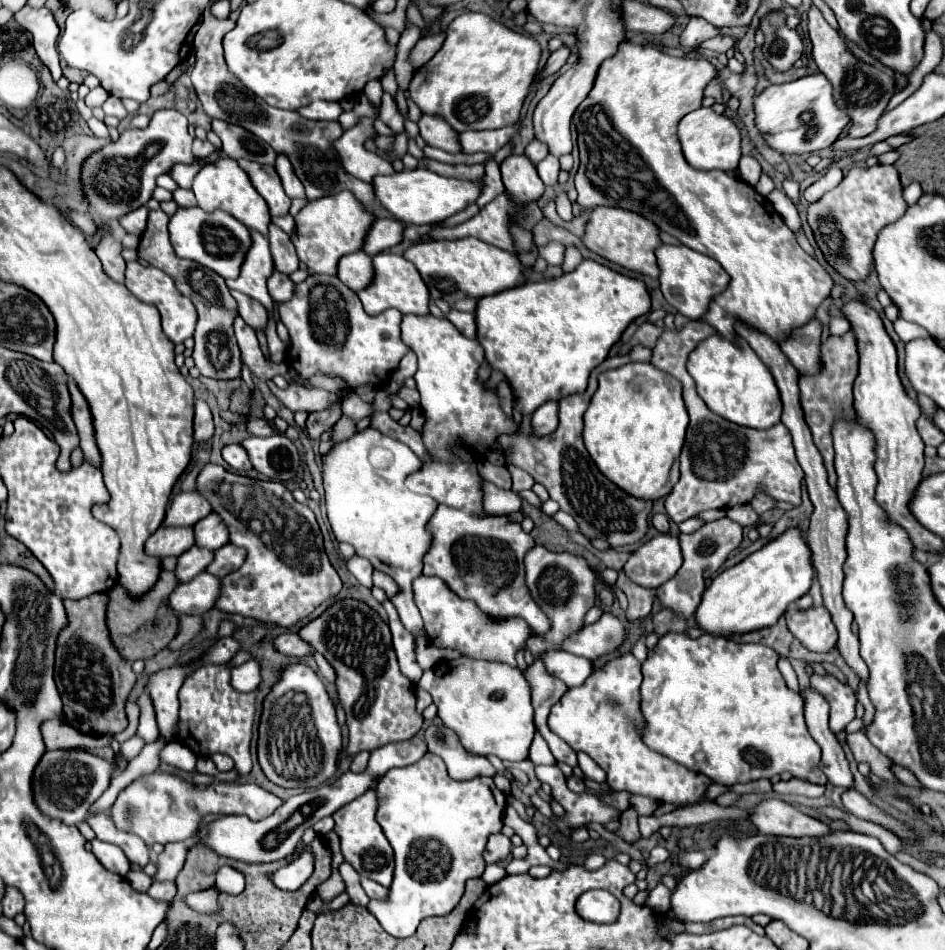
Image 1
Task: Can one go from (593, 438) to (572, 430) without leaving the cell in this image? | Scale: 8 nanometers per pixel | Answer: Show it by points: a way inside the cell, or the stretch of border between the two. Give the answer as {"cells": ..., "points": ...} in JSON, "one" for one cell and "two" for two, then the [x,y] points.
{"cells":"two","points":[[596,389],[583,418],[584,445],[594,463],[606,477],[609,477],[618,487],[627,491],[630,495],[645,499]]}

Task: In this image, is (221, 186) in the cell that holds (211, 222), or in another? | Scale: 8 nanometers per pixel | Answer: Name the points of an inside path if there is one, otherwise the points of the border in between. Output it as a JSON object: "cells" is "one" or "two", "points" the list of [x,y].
{"cells":"two","points":[[197,206],[207,212],[222,210],[232,214],[240,223],[246,224],[246,227],[250,230]]}

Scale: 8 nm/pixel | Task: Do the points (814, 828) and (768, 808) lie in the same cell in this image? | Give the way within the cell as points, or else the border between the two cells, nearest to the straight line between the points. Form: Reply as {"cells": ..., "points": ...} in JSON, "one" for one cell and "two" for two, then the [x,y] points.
{"cells":"one","points":[[793,812]]}

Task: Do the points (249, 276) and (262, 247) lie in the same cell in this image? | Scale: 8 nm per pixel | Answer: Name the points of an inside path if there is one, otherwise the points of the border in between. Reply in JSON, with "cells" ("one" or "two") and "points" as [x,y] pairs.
{"cells":"one","points":[[257,262]]}

